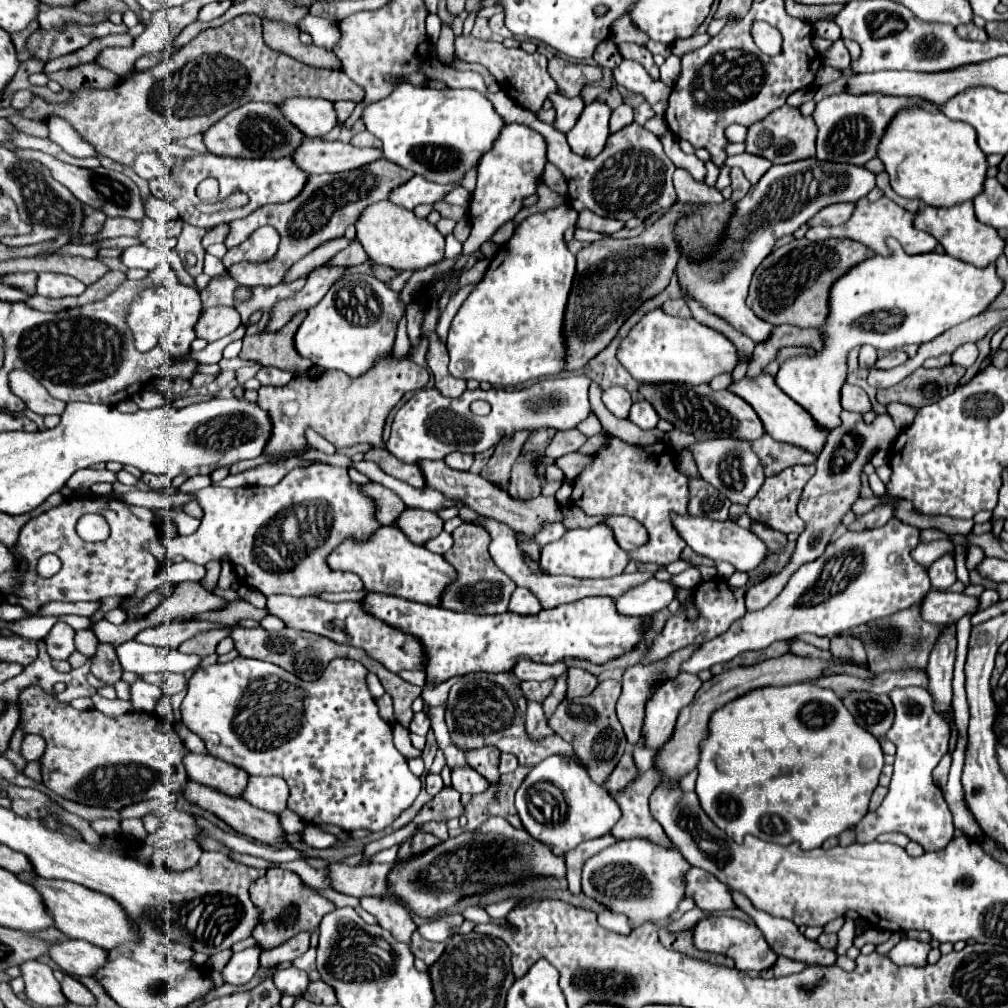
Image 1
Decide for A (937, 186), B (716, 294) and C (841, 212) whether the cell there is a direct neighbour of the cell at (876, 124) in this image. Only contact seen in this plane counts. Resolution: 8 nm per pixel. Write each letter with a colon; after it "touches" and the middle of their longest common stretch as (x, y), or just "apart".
A: touches (887, 126)
B: touches (837, 162)
C: apart

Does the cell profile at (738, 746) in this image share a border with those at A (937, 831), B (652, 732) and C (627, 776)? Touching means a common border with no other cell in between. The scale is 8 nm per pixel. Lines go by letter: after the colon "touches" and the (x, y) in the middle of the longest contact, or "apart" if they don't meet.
A: touches (861, 819)
B: apart
C: apart

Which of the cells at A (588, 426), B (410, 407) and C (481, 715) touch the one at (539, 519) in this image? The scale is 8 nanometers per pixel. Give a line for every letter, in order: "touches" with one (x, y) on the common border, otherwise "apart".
A: apart
B: touches (431, 459)
C: apart

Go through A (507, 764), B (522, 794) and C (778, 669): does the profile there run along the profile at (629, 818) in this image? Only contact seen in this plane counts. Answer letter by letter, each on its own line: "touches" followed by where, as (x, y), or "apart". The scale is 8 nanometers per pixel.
A: apart
B: touches (620, 811)
C: touches (660, 770)

